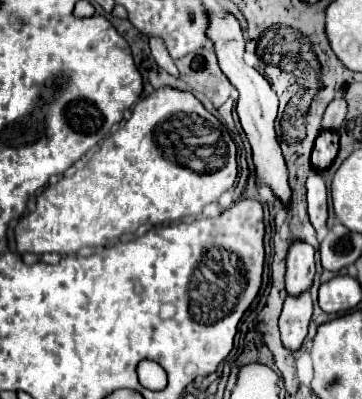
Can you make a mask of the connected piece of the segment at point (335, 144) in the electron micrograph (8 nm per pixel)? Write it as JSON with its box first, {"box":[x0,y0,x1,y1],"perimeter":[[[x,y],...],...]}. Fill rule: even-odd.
{"box":[311,131,339,171],"perimeter":[[[321,131],[315,147],[313,147],[313,155],[311,161],[315,163],[315,167],[323,167],[323,171],[333,163],[335,155],[339,149],[339,135],[337,131]]]}

